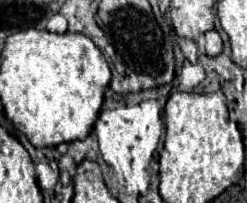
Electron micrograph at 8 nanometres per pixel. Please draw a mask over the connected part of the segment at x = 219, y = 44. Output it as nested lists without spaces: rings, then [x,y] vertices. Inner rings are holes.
[[[215,29],[207,31],[205,35],[201,35],[197,39],[197,45],[199,45],[199,51],[205,53],[205,55],[209,55],[209,57],[219,55],[221,49],[223,49],[223,41],[221,41],[221,37],[219,37],[219,33]]]

